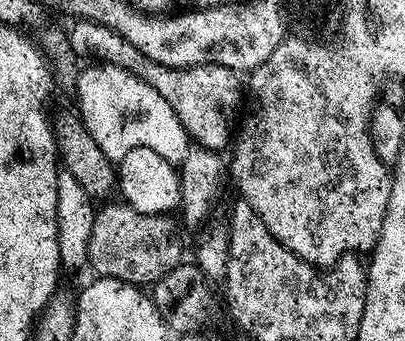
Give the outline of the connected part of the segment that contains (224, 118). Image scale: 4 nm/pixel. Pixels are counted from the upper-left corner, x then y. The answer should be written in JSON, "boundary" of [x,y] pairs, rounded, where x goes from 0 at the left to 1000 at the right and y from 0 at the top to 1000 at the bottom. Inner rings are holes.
{"boundary":[[[365,182],[360,194],[363,240],[383,252],[398,284],[407,284],[407,296],[447,355],[464,399],[494,431],[511,431],[533,449],[548,446],[548,431],[558,419],[563,428],[575,408],[580,323],[590,314],[593,223],[570,199],[533,185],[499,185],[484,196],[430,202],[375,182]]]}

